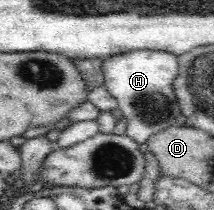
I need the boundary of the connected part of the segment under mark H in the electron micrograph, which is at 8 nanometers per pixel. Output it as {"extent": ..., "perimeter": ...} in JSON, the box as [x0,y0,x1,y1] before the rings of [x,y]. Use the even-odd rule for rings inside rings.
{"extent":[101,50,181,144],"perimeter":[[[141,50],[119,54],[101,62],[104,89],[116,100],[127,120],[127,134],[137,144],[145,143],[150,135],[176,125],[176,115],[181,112],[174,93],[177,79],[177,56],[170,52]]]}

